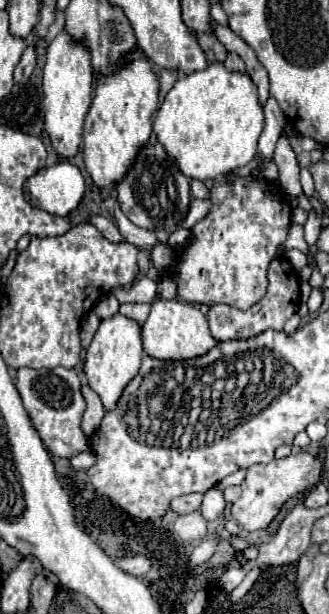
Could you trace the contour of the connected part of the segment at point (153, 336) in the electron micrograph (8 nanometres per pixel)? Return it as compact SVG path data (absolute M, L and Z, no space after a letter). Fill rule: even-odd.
M154 299L150 315L148 315L146 323L142 325L142 343L144 343L146 355L156 357L156 359L176 361L176 359L192 359L192 357L204 355L218 341L212 337L208 319L198 305L182 303L178 299L172 299L172 301Z

